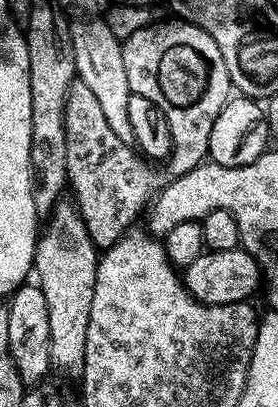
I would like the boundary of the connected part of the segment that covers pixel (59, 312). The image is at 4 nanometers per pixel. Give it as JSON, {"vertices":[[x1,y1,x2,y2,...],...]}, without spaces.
{"vertices":[[63,200,57,202,54,206,54,211,45,219,44,225,41,227,38,236,38,247,34,249,34,270,36,271,37,285,42,287,44,292,44,300,48,300,48,352,50,353,50,368,51,371,63,374,66,378,74,378,74,380,81,379,82,369,84,368,84,348,88,344,88,316,92,316,92,292,96,288,96,272,98,271,98,259,100,251,94,245,92,236,88,236,88,228,84,224,84,220,80,216,78,207,74,205,73,201]]}

